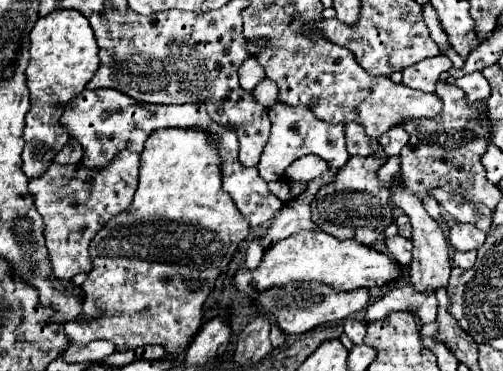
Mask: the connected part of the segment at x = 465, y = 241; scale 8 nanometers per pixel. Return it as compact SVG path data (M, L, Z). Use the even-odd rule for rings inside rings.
M456 224L450 230L450 244L454 250L468 252L468 250L478 250L482 242L486 240L486 234L478 230L474 224Z

